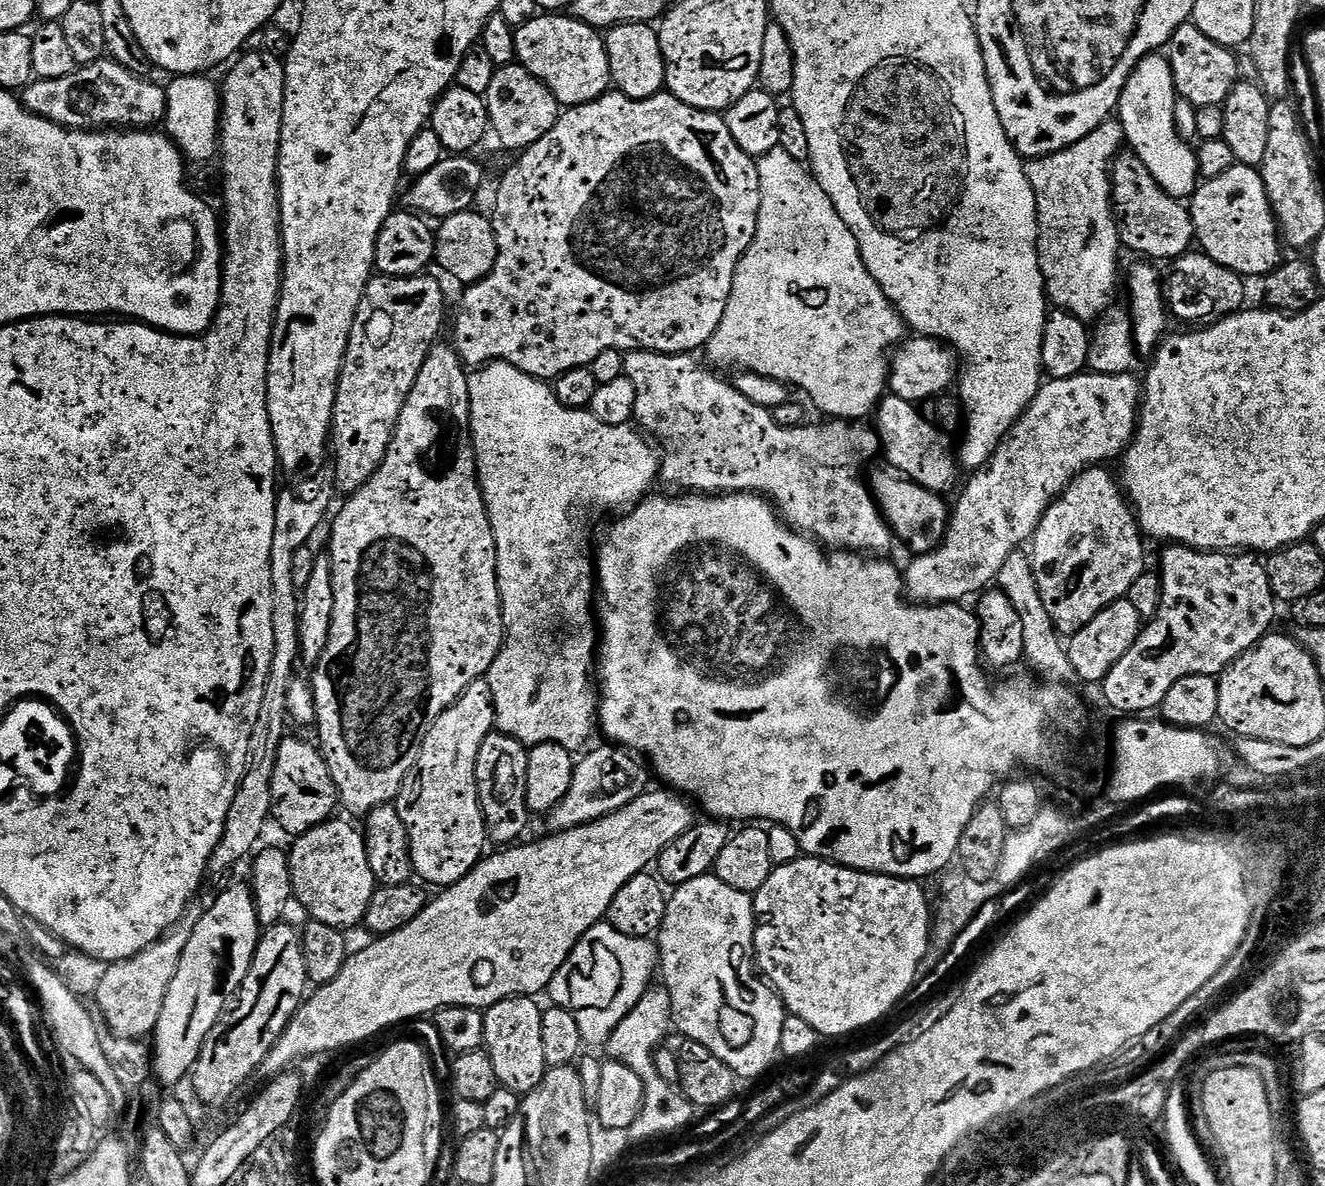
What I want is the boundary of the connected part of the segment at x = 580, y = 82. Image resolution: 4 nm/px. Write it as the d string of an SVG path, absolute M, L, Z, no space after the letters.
M537 14L515 29L516 60L553 92L564 106L597 100L609 91L612 71L605 37L568 14Z

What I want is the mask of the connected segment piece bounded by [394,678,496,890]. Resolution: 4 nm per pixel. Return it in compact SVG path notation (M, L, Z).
M484 678L475 680L467 692L433 722L424 739L424 748L420 752L418 763L404 779L394 806L406 826L408 841L412 844L412 871L417 877L421 876L419 879L425 885L437 884L437 889L443 890L451 884L457 884L459 880L466 878L466 874L475 870L485 855L484 844L489 843L489 838L480 795L477 794L476 766L478 750L482 750L482 742L492 735L495 728L496 704L492 701L488 681Z

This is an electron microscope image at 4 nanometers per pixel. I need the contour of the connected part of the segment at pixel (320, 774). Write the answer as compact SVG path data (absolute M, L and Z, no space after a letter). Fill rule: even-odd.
M285 738L277 752L272 780L272 812L274 820L291 834L303 834L318 827L338 808L336 781L332 779L323 751L312 744Z

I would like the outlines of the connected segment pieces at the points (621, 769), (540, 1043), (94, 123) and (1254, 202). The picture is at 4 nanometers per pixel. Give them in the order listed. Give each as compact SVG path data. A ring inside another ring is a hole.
M593 747L591 751L584 754L589 754L589 756L579 757L576 774L566 798L557 808L547 813L546 820L552 832L565 832L571 828L601 820L619 808L625 808L627 804L634 802L639 796L649 791L649 765L631 748L607 747L596 749Z
M511 996L509 1000L498 1002L493 1008L484 1012L484 1025L486 1026L484 1042L486 1051L494 1062L496 1079L505 1089L519 1094L527 1094L535 1090L544 1081L544 1073L549 1069L546 1045L543 1040L544 1012L535 1004L536 1002L535 999L527 996Z
M111 58L77 67L76 72L66 78L37 79L23 89L22 103L36 116L44 116L73 130L152 130L163 125L168 115L167 91L151 79L126 70L126 66Z
M1236 162L1221 176L1203 183L1191 197L1190 211L1199 247L1214 262L1245 278L1264 278L1280 267L1278 221L1263 175L1255 167Z

